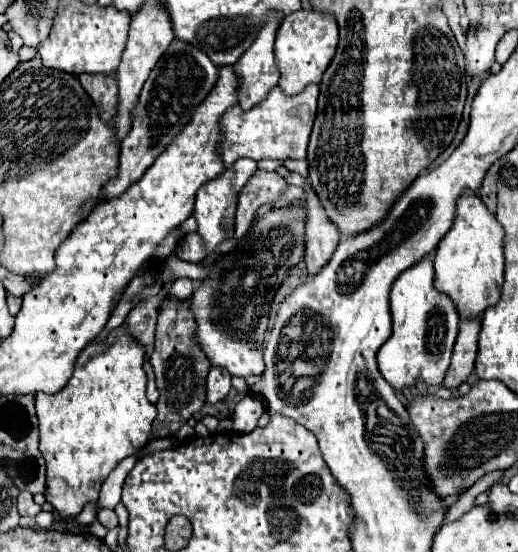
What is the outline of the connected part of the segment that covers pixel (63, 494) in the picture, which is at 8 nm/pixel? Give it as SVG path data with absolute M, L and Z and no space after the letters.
M121 325L107 337L105 345L87 345L83 349L65 389L55 395L35 395L41 433L39 449L47 465L45 499L55 507L63 521L75 519L87 503L95 503L99 499L103 481L117 467L117 463L129 455L135 455L149 441L151 423L157 417L157 409L145 397L147 375L143 371L143 357L143 347L127 333L127 325Z

